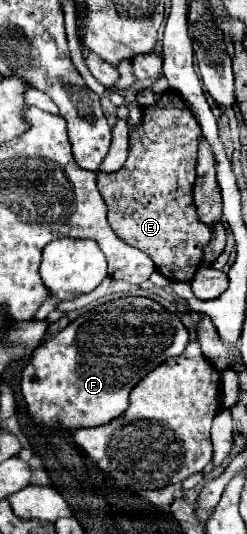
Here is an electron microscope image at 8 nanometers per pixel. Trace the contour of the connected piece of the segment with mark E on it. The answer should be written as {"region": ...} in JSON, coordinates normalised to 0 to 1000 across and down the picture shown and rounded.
{"region":[[[672,174],[632,197],[583,204],[575,230],[526,245],[526,283],[502,313],[470,324],[397,324],[397,354],[437,384],[437,414],[453,429],[518,459],[583,470],[623,489],[632,504],[688,526],[769,526],[785,519],[818,485],[818,466],[858,444],[858,429],[842,429],[842,421],[802,410],[777,373],[802,260],[814,251],[785,215],[704,174]]]}

